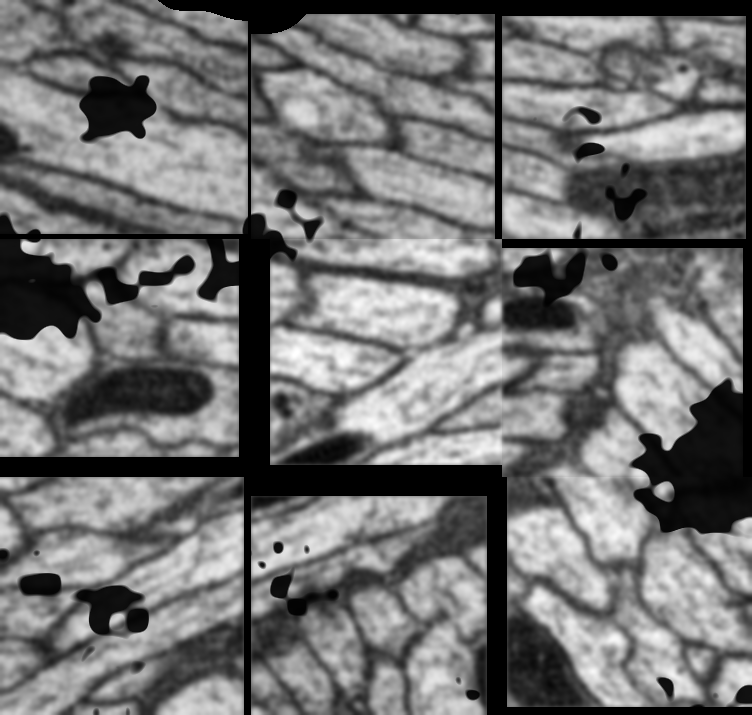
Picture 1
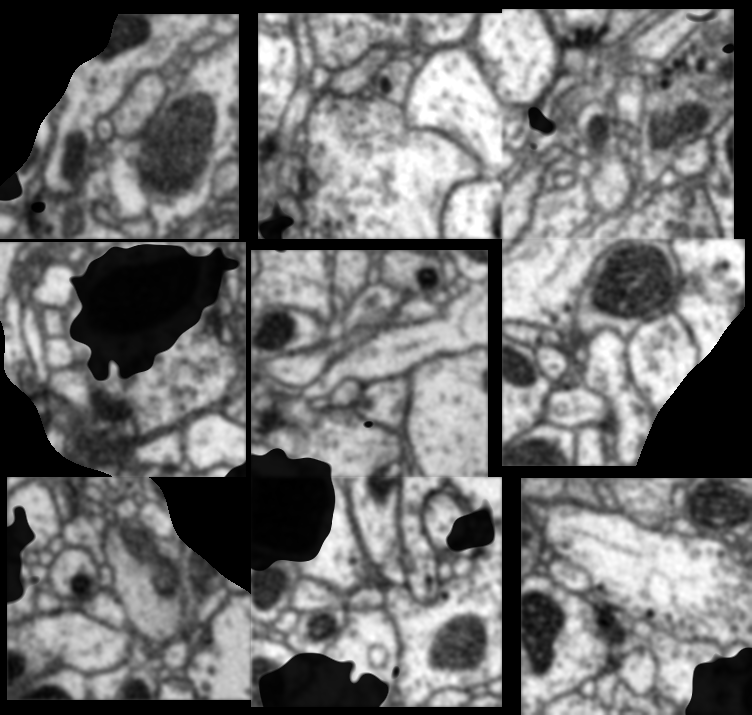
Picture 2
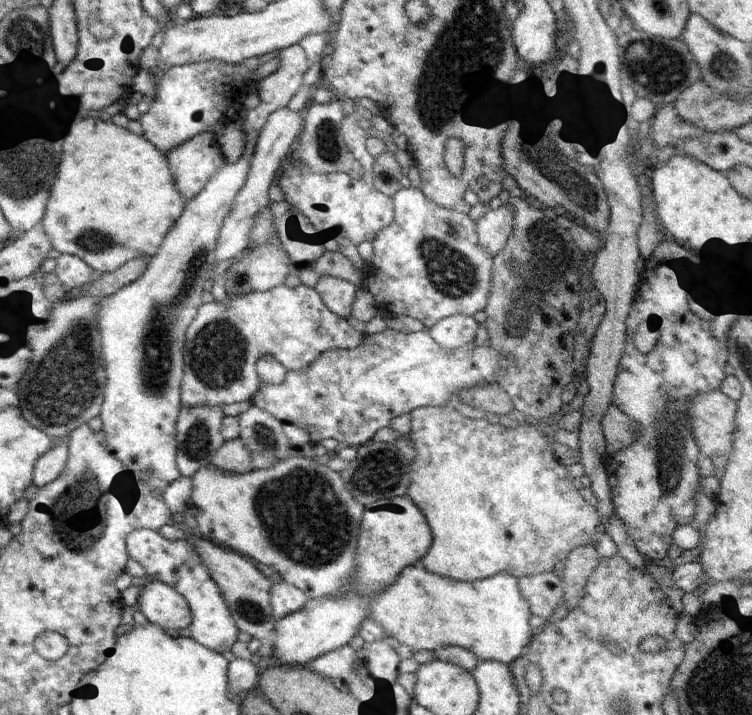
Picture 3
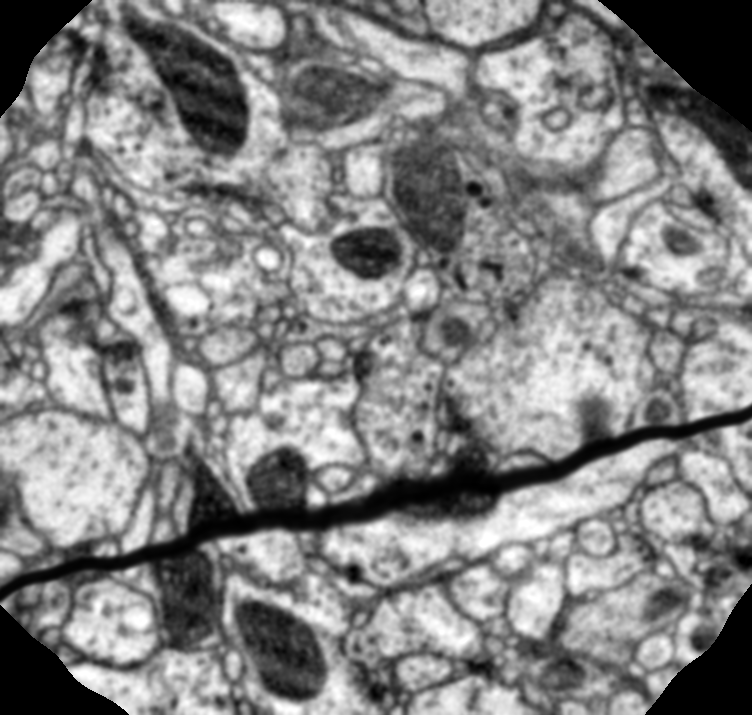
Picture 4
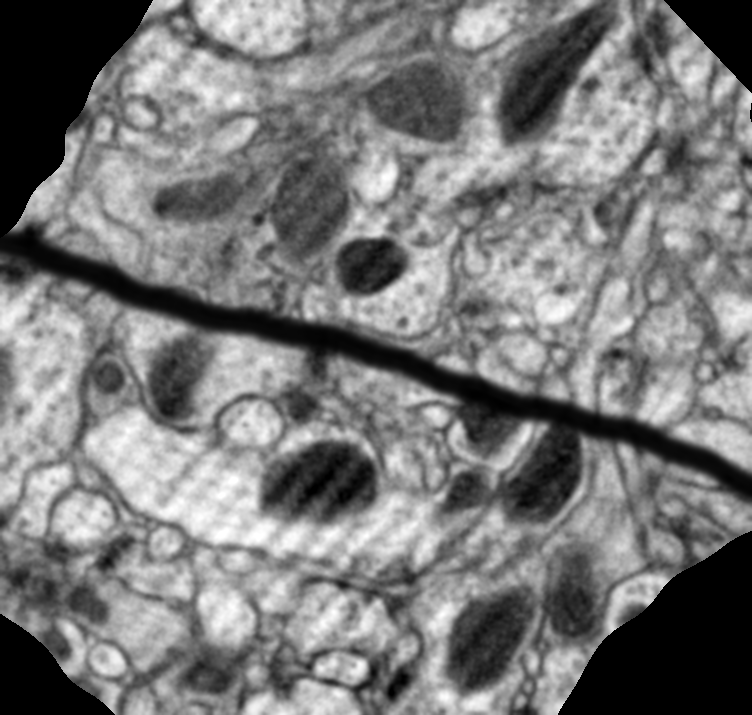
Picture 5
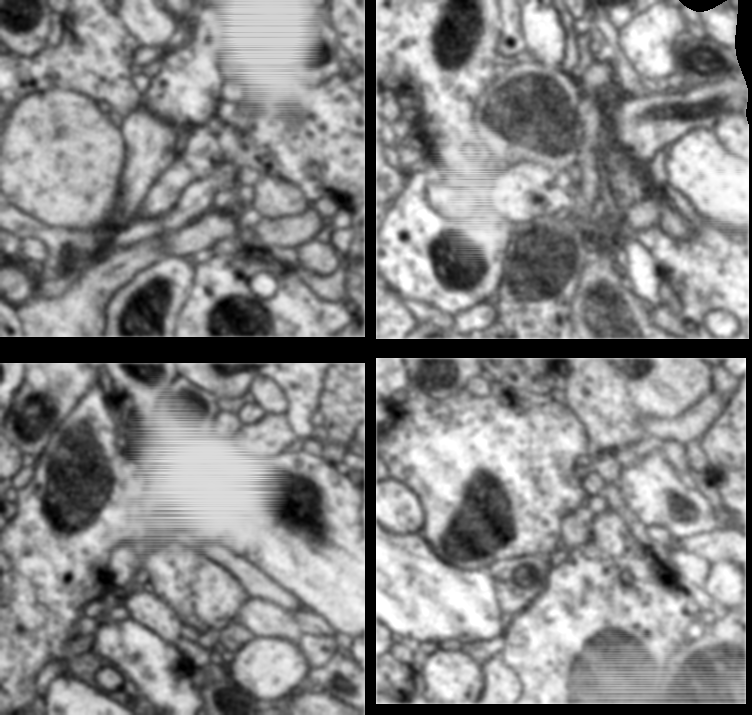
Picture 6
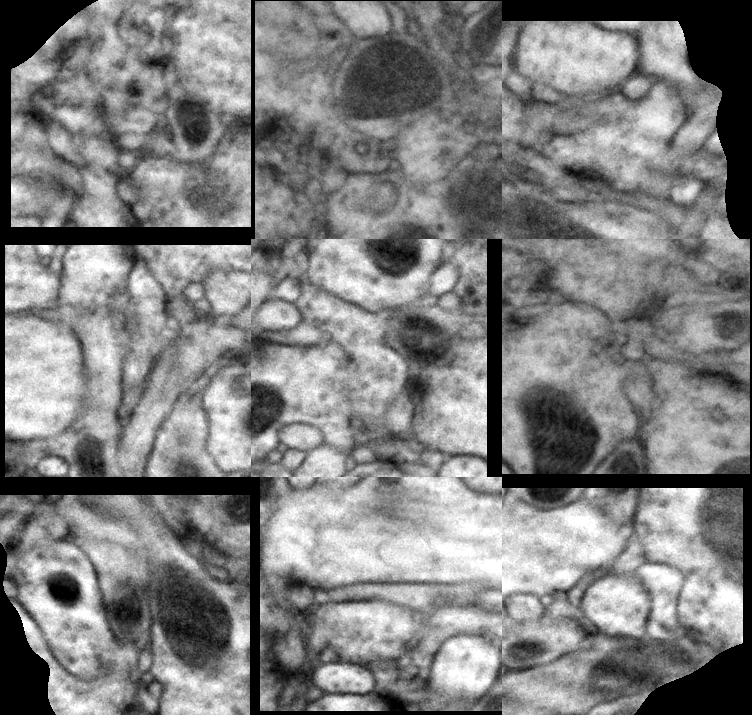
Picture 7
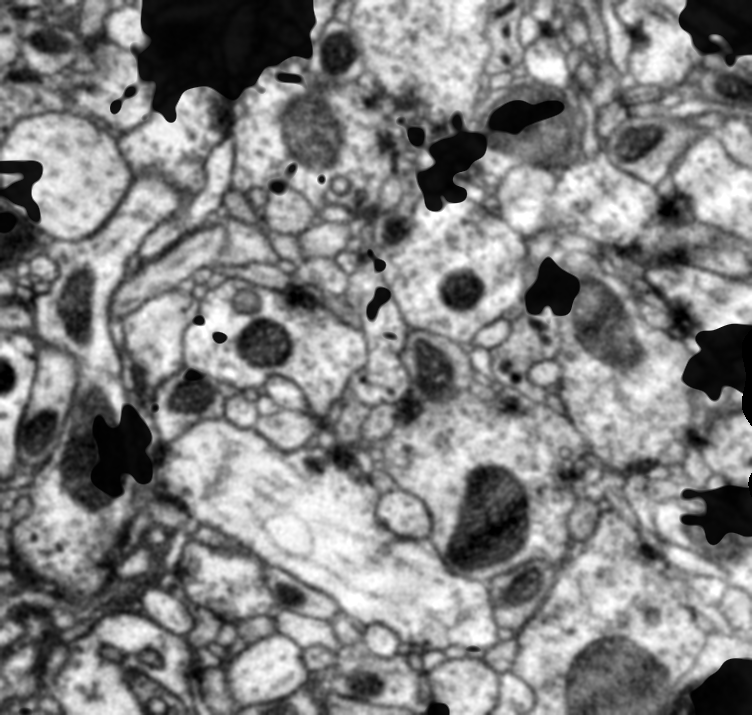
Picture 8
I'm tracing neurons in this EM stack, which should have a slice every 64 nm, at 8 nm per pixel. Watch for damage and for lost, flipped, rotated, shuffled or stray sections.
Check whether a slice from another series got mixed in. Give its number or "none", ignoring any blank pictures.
1

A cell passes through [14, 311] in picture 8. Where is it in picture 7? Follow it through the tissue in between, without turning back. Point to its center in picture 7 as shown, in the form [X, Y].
[44, 528]

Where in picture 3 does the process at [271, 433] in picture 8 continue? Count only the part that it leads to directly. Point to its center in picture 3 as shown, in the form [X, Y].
[233, 457]

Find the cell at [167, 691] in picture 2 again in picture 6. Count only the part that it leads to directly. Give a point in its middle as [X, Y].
[206, 596]

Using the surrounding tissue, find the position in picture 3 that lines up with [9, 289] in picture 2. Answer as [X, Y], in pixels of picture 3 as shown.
[560, 4]

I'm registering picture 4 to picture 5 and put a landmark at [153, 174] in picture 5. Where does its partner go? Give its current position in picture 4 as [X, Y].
[586, 154]

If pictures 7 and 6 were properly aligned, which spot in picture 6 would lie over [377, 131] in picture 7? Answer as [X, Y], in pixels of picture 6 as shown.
[492, 146]

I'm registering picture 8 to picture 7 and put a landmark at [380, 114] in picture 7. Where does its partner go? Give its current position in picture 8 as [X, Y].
[506, 152]

